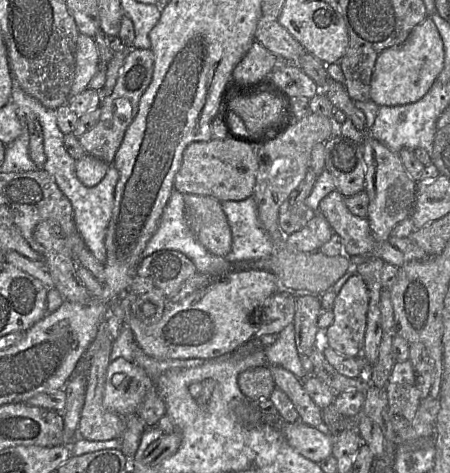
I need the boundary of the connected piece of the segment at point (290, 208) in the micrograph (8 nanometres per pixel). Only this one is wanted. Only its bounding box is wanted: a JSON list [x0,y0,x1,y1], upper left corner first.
[279,168,317,236]

